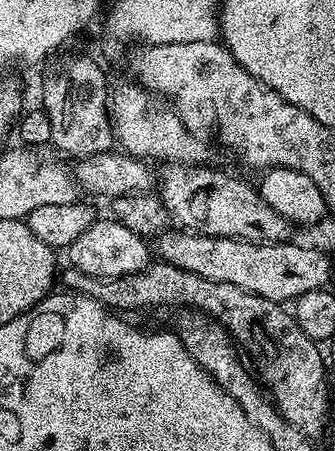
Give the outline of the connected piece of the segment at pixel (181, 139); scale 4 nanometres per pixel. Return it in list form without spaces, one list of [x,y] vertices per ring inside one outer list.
[[[134,80],[110,87],[107,112],[114,130],[114,141],[121,147],[122,153],[144,160],[160,158],[163,164],[202,163],[207,154],[206,148],[187,131],[186,124],[178,118],[180,115],[174,109],[162,110],[159,102],[158,97],[152,96]]]

